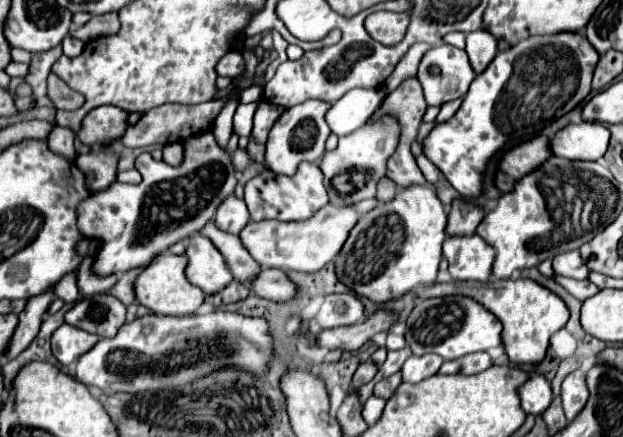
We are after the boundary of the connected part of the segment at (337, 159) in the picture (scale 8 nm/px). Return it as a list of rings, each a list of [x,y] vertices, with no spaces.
[[[381,115],[377,121],[363,125],[361,129],[353,131],[351,135],[339,137],[337,149],[325,153],[325,157],[323,157],[321,165],[319,165],[321,171],[323,171],[323,175],[325,175],[325,187],[329,189],[333,203],[343,201],[343,197],[341,197],[341,195],[333,189],[333,185],[331,185],[331,179],[333,179],[335,175],[339,175],[339,173],[343,173],[343,171],[349,171],[349,169],[355,169],[355,171],[367,171],[367,169],[371,169],[371,171],[373,171],[373,173],[371,173],[371,179],[375,179],[375,181],[379,181],[379,179],[385,175],[385,171],[387,171],[385,165],[387,165],[387,159],[389,159],[389,157],[395,153],[395,149],[397,149],[399,133],[401,133],[399,121],[393,119],[393,115]]]

